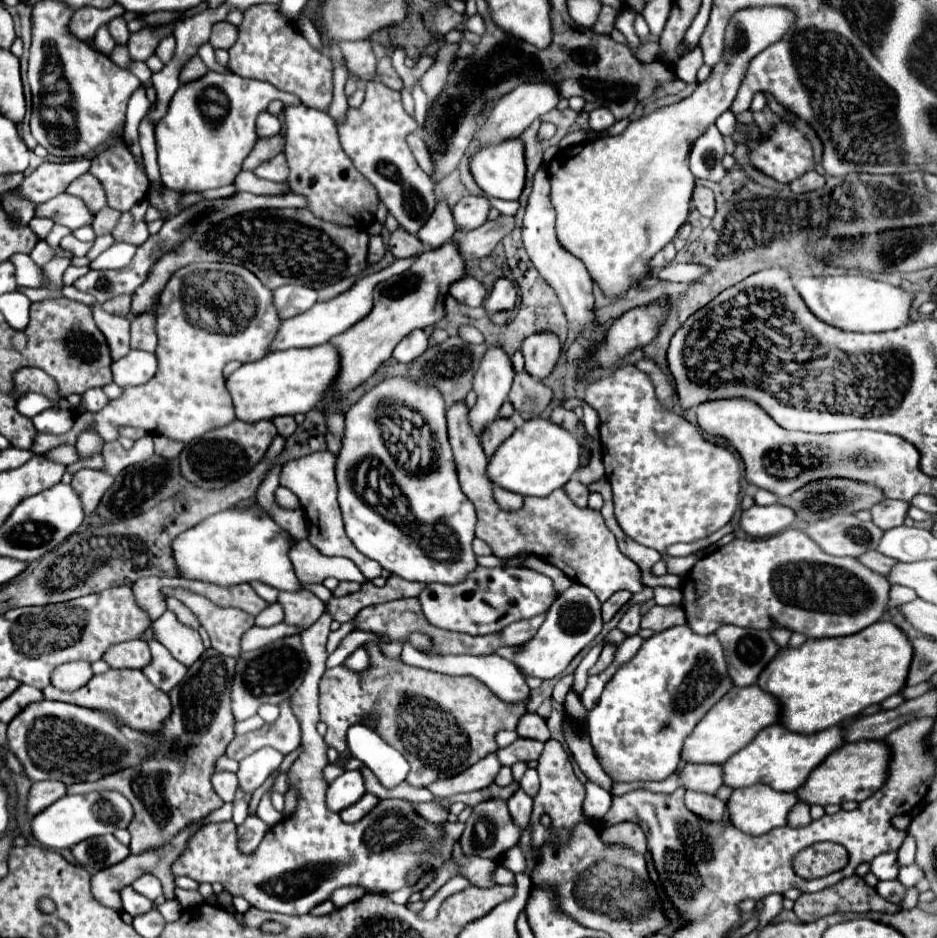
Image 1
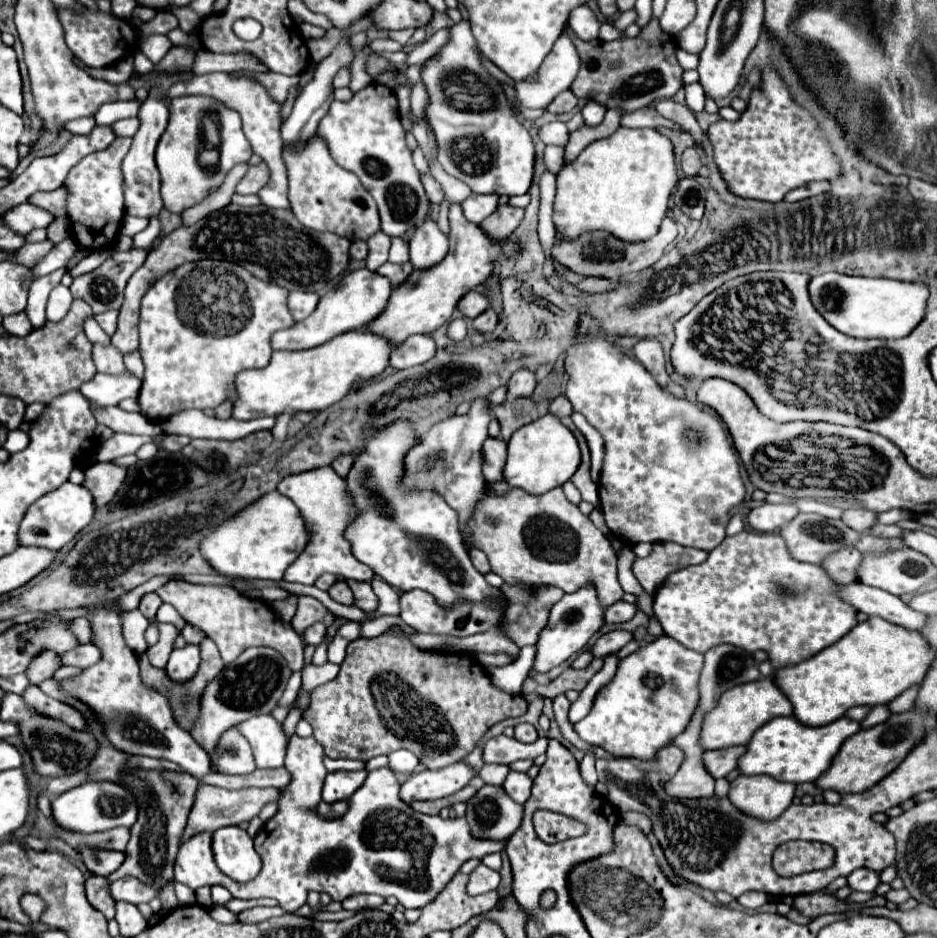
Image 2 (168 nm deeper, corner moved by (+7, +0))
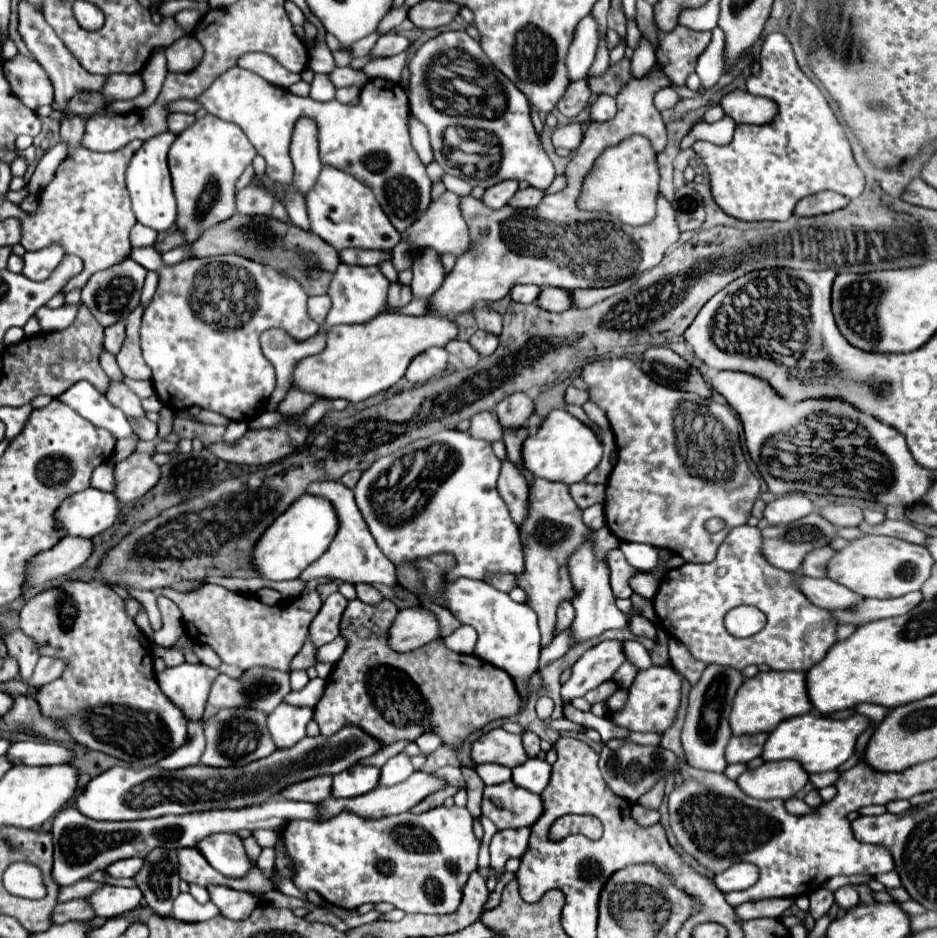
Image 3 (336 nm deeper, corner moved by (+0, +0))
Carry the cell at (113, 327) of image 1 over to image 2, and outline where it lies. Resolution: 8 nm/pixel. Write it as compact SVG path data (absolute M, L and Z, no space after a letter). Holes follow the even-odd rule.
M94 344L94 364L96 364L98 372L110 372L110 374L124 372L122 354L112 344L106 344L106 346Z

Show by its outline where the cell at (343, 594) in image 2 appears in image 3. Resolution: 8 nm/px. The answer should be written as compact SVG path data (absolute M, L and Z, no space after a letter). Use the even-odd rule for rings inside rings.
M351 600L347 604L347 610L341 618L341 636L347 640L347 648L333 668L323 692L323 700L319 700L315 706L313 716L323 736L331 736L345 724L357 724L371 736L377 736L377 740L383 744L393 744L397 740L417 740L417 736L423 732L437 732L445 744L457 746L461 740L465 740L467 734L481 730L487 722L519 712L517 690L507 672L493 668L493 664L485 664L473 654L467 656L449 650L441 638L407 654L389 652L385 630L389 628L391 620L395 620L395 616L397 606L391 600L383 600L377 606L367 606L361 600Z

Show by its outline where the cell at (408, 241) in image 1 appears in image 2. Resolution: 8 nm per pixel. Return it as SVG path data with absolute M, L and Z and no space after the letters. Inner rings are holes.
M386 262L386 264L382 264L378 268L378 272L388 276L392 280L392 286L398 286L412 272L412 264L410 262L404 262L404 264L390 264L390 262Z

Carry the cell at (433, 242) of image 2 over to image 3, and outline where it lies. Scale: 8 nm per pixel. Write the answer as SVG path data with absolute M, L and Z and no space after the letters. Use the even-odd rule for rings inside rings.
M423 250L421 254L417 254L411 270L413 270L411 292L413 292L413 298L417 300L427 300L443 284L443 278L445 278L443 264L435 252Z

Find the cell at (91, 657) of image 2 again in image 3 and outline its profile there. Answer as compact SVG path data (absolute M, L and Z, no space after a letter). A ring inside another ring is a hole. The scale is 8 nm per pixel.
M43 656L43 658L37 662L37 666L35 666L35 670L33 670L33 676L31 676L31 680L27 682L27 686L29 686L29 688L37 688L37 686L47 684L49 680L55 680L57 676L61 676L61 668L63 668L63 666L65 666L65 664L61 664L59 660L53 660L53 658Z

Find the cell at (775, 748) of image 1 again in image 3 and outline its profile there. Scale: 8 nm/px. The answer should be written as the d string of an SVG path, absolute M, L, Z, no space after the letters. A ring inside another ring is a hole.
M817 714L795 716L795 718L789 718L789 720L783 720L769 734L761 758L765 762L787 760L787 758L797 760L797 762L801 762L801 766L809 774L829 772L829 770L835 770L837 766L841 766L845 760L849 760L853 756L855 742L857 742L859 734L863 734L869 726L873 726L873 720L863 716L863 714L853 714L845 720L833 720L833 718L817 716Z

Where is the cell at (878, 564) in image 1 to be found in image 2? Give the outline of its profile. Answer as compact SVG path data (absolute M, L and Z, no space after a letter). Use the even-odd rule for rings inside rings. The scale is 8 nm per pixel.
M842 548L834 552L834 556L828 556L822 566L830 570L830 576L834 576L840 584L852 584L858 582L858 566L862 562L862 554L856 548Z

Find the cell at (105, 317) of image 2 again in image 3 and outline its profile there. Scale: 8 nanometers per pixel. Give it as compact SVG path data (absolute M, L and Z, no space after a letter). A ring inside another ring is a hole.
M117 322L113 324L113 328L105 330L105 350L111 352L113 356L121 350L125 340L125 322Z

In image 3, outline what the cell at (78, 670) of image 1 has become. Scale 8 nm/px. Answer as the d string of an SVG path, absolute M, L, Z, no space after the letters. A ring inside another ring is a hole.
M5 612L5 646L11 658L19 662L19 672L23 680L29 680L33 668L39 660L33 640L29 640L17 626L17 612Z

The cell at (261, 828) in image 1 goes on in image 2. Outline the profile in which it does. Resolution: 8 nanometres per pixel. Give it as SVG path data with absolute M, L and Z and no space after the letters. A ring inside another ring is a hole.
M240 826L218 828L212 834L212 850L218 868L238 882L252 880L260 872L260 860L252 838Z

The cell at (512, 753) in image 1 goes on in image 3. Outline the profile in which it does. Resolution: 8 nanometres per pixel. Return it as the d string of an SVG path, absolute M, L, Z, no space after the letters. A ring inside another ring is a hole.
M503 728L483 734L471 744L471 760L475 766L501 764L509 768L525 762L527 754L521 744L521 734L509 734Z

